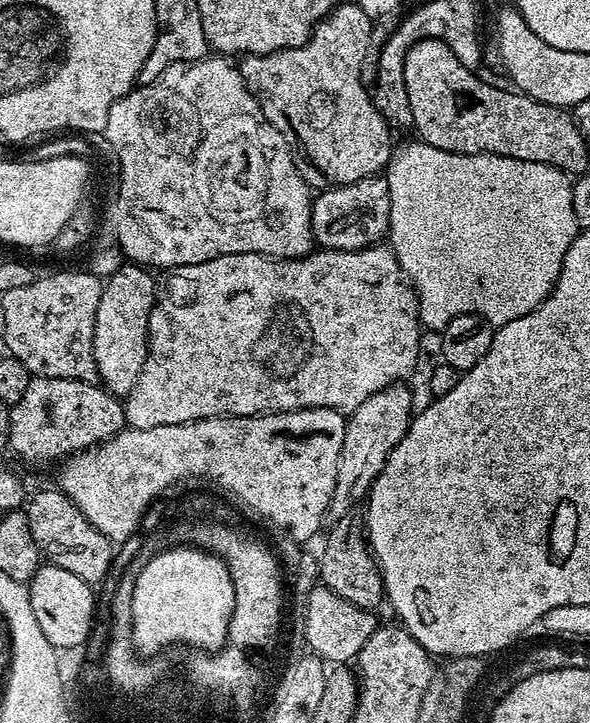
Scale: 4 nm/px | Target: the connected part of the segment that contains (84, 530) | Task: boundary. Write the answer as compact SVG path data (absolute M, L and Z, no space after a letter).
M55 486L44 488L41 492L31 493L26 504L30 534L34 534L34 542L38 542L41 553L51 563L62 566L62 570L70 570L70 574L78 574L86 583L93 586L112 568L113 541L107 540L88 519L74 506L74 502L66 493Z

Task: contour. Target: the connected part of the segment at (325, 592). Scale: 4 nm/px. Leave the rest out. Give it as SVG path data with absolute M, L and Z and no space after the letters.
M313 586L302 621L304 640L308 643L307 651L332 666L344 666L355 661L366 638L370 638L370 634L374 634L374 630L378 627L376 615L375 611L346 602L346 598L334 594L329 588Z

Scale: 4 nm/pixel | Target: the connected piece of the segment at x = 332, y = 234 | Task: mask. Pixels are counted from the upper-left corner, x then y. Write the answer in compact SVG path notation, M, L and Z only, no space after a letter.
M383 175L362 178L358 182L343 184L337 188L325 188L312 202L312 239L321 249L333 248L358 252L372 244L381 243L388 235L390 226L390 186Z

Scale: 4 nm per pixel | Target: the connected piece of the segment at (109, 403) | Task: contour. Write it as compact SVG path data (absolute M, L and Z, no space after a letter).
M33 376L30 386L26 386L26 394L22 394L21 400L8 409L8 442L11 451L16 451L22 459L32 464L44 464L47 460L63 461L84 448L93 448L95 444L117 436L125 427L123 403L99 383L86 380Z

